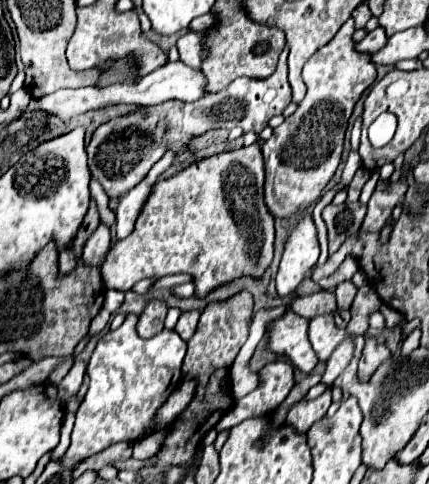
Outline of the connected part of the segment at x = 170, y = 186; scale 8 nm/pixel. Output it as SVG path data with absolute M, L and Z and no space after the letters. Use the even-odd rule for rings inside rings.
M255 142L239 150L221 152L203 158L171 178L157 180L145 200L141 214L135 220L135 230L125 240L119 240L107 254L101 266L101 276L107 288L127 292L137 280L163 278L169 274L189 274L195 282L195 296L205 298L211 290L233 282L241 276L263 278L273 260L273 216L261 198L265 182L265 166L261 146Z

